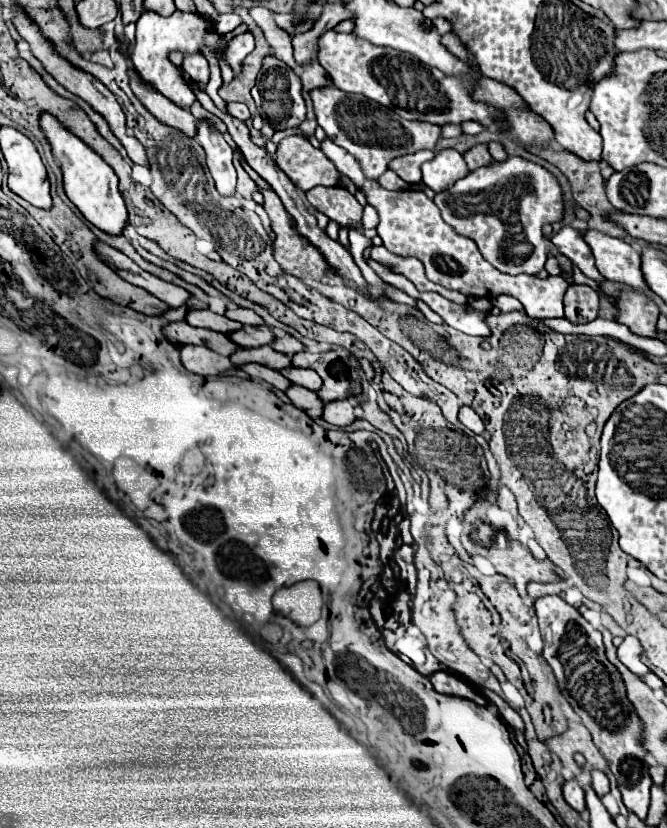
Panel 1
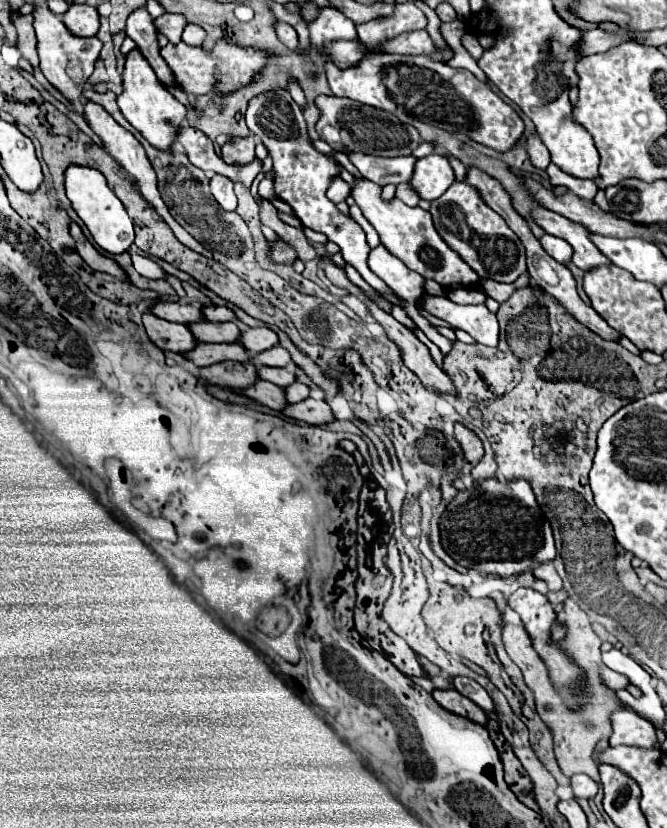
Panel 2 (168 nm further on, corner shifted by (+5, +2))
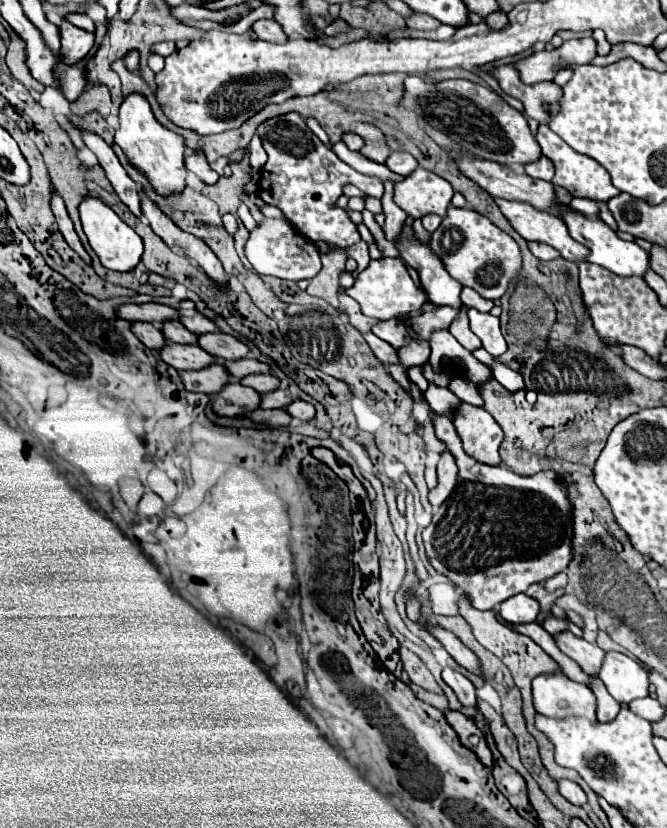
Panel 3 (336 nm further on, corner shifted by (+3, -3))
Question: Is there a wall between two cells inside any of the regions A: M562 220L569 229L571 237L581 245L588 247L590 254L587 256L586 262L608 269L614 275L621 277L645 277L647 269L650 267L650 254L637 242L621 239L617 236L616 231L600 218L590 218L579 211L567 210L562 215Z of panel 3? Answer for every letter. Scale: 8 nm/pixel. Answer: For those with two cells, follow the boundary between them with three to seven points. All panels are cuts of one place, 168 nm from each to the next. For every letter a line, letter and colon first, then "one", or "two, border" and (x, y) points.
A: one

